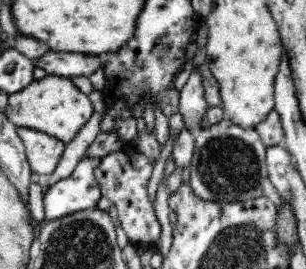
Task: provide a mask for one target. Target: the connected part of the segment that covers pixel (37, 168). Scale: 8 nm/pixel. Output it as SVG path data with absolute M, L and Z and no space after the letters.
M17 127L17 133L24 143L31 172L38 175L52 174L66 143L38 129Z

